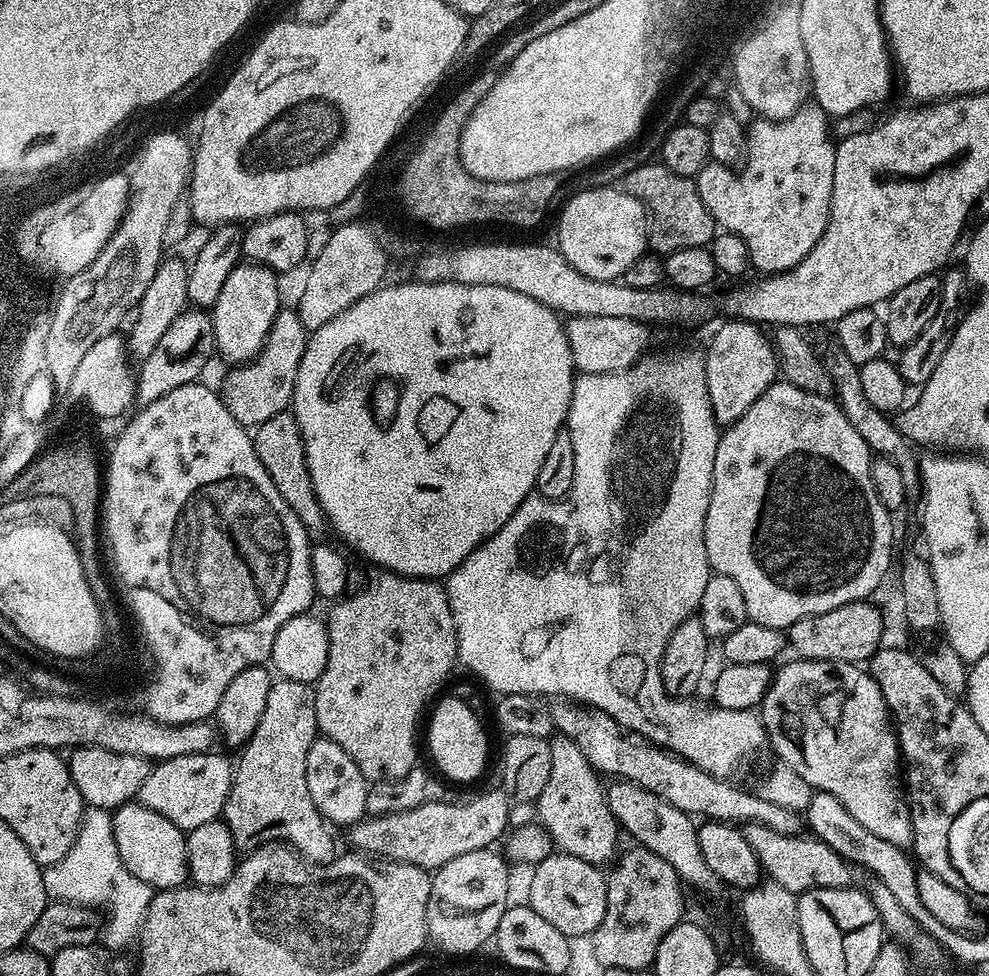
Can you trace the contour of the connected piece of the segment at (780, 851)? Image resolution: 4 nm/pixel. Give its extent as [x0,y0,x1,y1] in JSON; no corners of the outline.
[742,824,853,894]

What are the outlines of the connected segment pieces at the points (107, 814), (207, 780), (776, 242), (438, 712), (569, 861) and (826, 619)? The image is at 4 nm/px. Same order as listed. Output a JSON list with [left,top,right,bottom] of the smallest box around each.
[[43,807,154,948],[136,750,234,834],[695,106,836,274],[426,694,488,784],[526,850,608,938],[786,600,884,665]]

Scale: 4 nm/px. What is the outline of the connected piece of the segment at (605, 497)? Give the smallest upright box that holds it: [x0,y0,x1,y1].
[446,351,766,778]

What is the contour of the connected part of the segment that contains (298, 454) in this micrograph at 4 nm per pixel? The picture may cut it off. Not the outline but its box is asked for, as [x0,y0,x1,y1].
[252,411,326,534]

